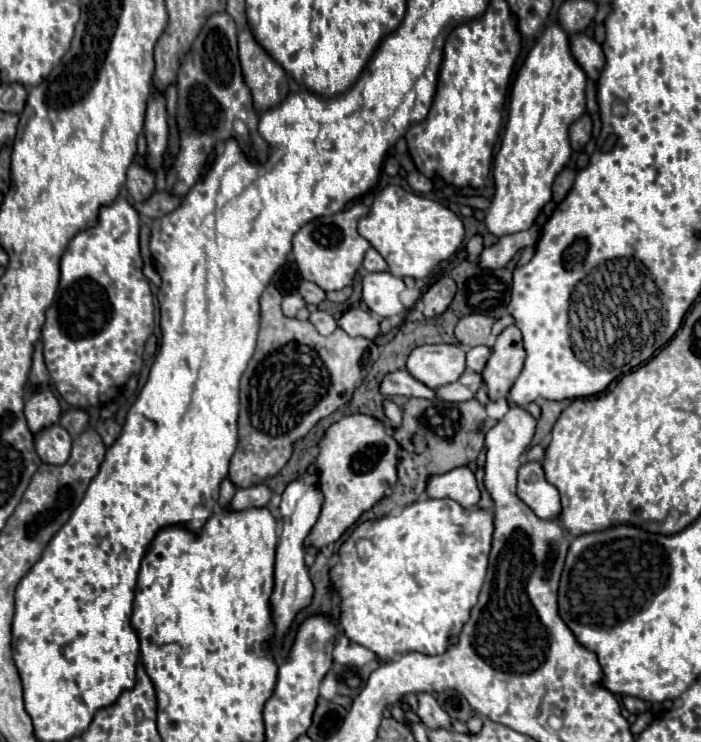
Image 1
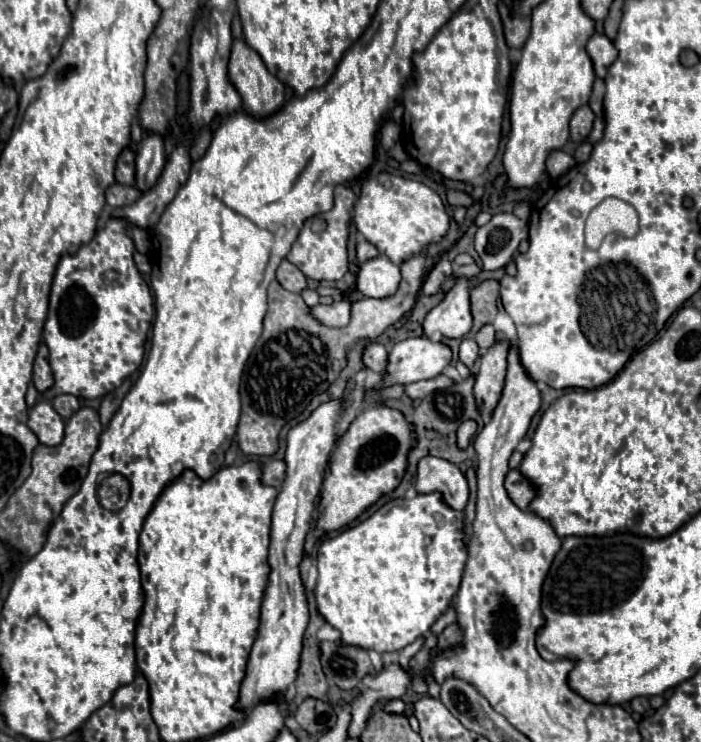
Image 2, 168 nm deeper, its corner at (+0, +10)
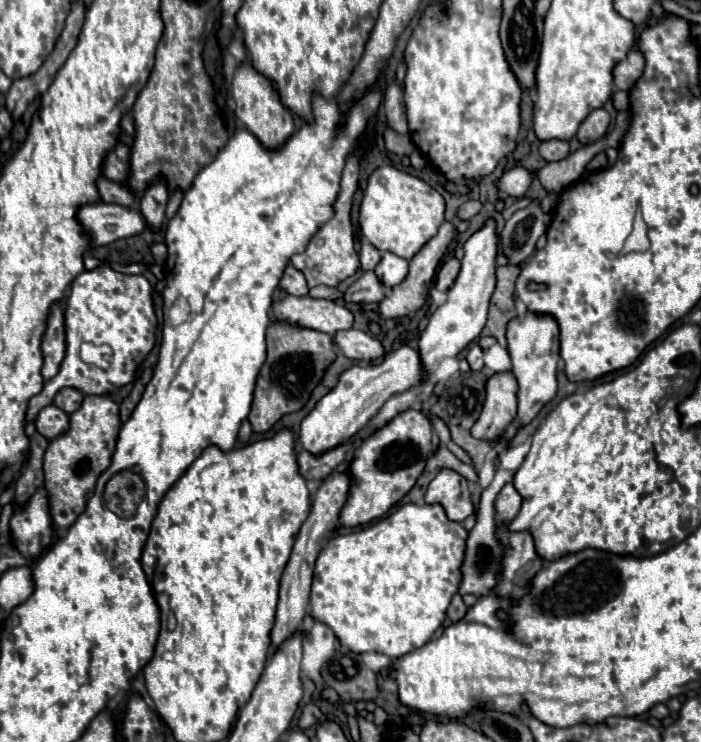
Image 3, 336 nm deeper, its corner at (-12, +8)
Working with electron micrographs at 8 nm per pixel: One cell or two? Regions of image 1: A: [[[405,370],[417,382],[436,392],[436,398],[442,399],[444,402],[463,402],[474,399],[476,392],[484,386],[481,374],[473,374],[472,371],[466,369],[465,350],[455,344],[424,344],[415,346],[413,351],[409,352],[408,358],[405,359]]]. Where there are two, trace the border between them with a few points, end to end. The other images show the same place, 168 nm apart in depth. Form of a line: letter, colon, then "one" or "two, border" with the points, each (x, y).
A: two, border (466, 369), (456, 380), (441, 384), (433, 389)

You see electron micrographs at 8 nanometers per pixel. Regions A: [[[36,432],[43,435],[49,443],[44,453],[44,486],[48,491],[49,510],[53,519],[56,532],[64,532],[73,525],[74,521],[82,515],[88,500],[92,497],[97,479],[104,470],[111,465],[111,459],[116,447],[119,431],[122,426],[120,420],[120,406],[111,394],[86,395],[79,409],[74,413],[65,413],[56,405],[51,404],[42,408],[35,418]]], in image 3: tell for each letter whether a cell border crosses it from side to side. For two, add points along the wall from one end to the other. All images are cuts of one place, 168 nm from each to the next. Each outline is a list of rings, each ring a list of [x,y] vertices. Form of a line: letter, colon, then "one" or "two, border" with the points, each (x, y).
A: two, border (69, 414), (67, 429), (49, 441)

